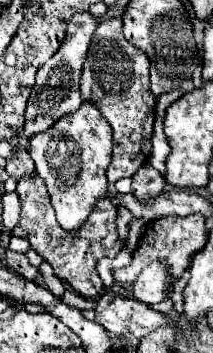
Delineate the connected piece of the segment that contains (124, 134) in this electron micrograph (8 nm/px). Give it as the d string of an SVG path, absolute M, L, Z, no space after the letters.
M106 18L98 24L88 50L88 60L84 64L80 90L82 98L86 100L88 96L114 130L114 154L106 172L108 182L116 182L122 176L132 176L150 158L156 98L150 92L148 68L148 56L124 38L122 18Z

